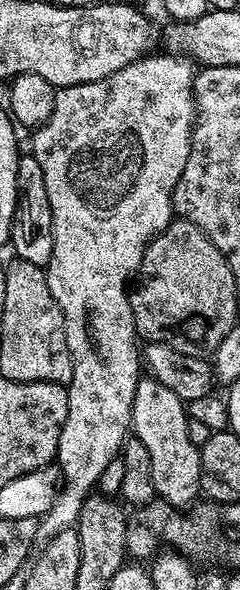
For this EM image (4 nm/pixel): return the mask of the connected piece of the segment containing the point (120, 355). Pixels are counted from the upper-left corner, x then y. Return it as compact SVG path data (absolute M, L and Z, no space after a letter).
M143 55L128 67L124 67L99 81L61 86L54 95L52 115L33 134L35 137L32 155L36 159L36 163L40 163L40 171L44 171L44 187L48 187L48 203L52 207L52 259L44 266L48 279L48 291L52 291L52 299L56 299L56 303L64 315L66 342L68 343L70 358L74 361L72 379L66 391L68 415L64 419L64 427L60 431L60 443L56 458L56 464L62 470L62 488L58 490L58 497L52 503L52 507L38 521L38 536L42 539L49 539L64 529L74 529L77 526L78 516L84 507L86 498L91 496L93 489L90 488L95 488L98 485L104 467L108 467L108 463L112 463L112 459L121 454L122 444L126 442L132 429L130 416L132 415L132 403L140 376L140 370L138 370L138 365L140 369L140 338L134 326L128 286L138 272L144 251L155 237L161 235L170 226L170 222L175 216L174 188L176 183L180 183L180 175L184 175L184 163L188 163L188 155L190 154L190 137L194 133L195 66L189 60L176 55L150 56Z

